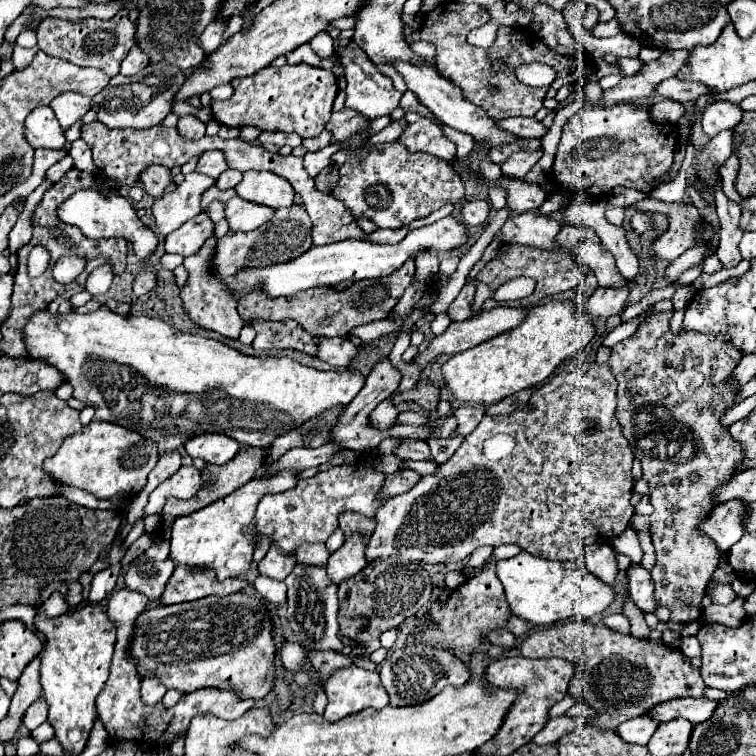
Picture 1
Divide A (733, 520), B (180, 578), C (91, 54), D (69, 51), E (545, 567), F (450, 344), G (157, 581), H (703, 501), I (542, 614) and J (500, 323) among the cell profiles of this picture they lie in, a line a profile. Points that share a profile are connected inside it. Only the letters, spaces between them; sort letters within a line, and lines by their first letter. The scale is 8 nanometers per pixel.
A
B
C D
E I
F J
G
H

